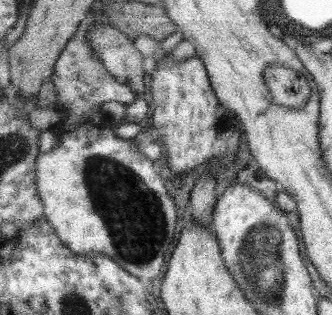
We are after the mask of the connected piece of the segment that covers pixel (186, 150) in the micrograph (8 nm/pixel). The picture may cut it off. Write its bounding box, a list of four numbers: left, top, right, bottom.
[151,54,241,177]

